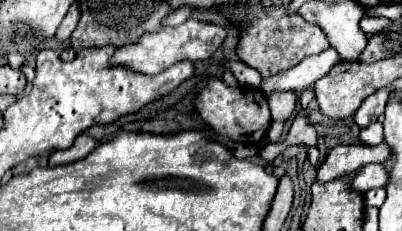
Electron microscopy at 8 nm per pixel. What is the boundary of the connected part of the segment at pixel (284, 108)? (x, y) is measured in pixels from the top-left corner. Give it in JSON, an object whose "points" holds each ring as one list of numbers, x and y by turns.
{"points":[[288,90,288,92,270,92,268,94,268,106,272,112,272,120,280,120,284,122,286,118,292,116,292,112,296,110,296,100,298,94]]}

